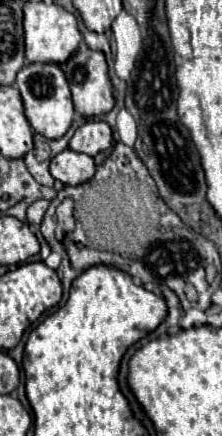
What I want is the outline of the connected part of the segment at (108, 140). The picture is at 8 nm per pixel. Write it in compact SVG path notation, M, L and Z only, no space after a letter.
M89 119L75 131L73 139L69 141L69 149L95 157L99 151L109 149L111 143L113 143L111 127L101 119Z

